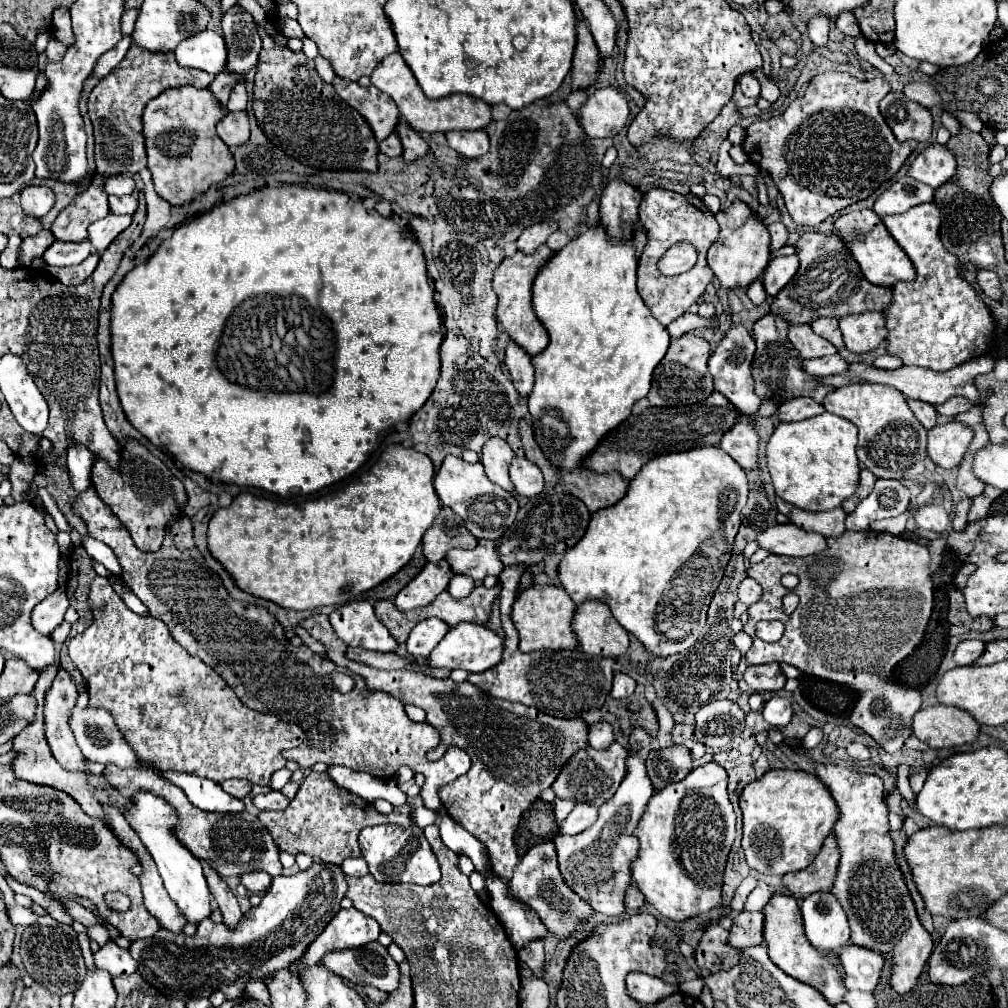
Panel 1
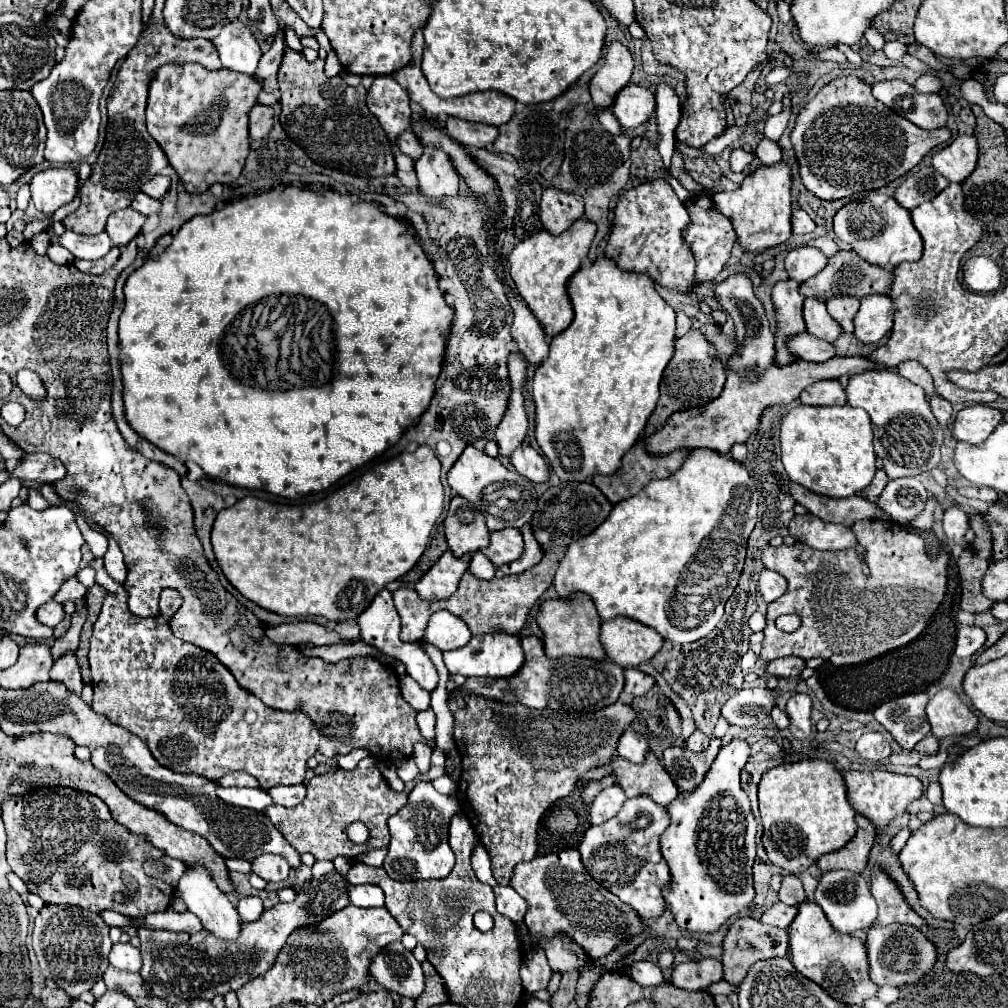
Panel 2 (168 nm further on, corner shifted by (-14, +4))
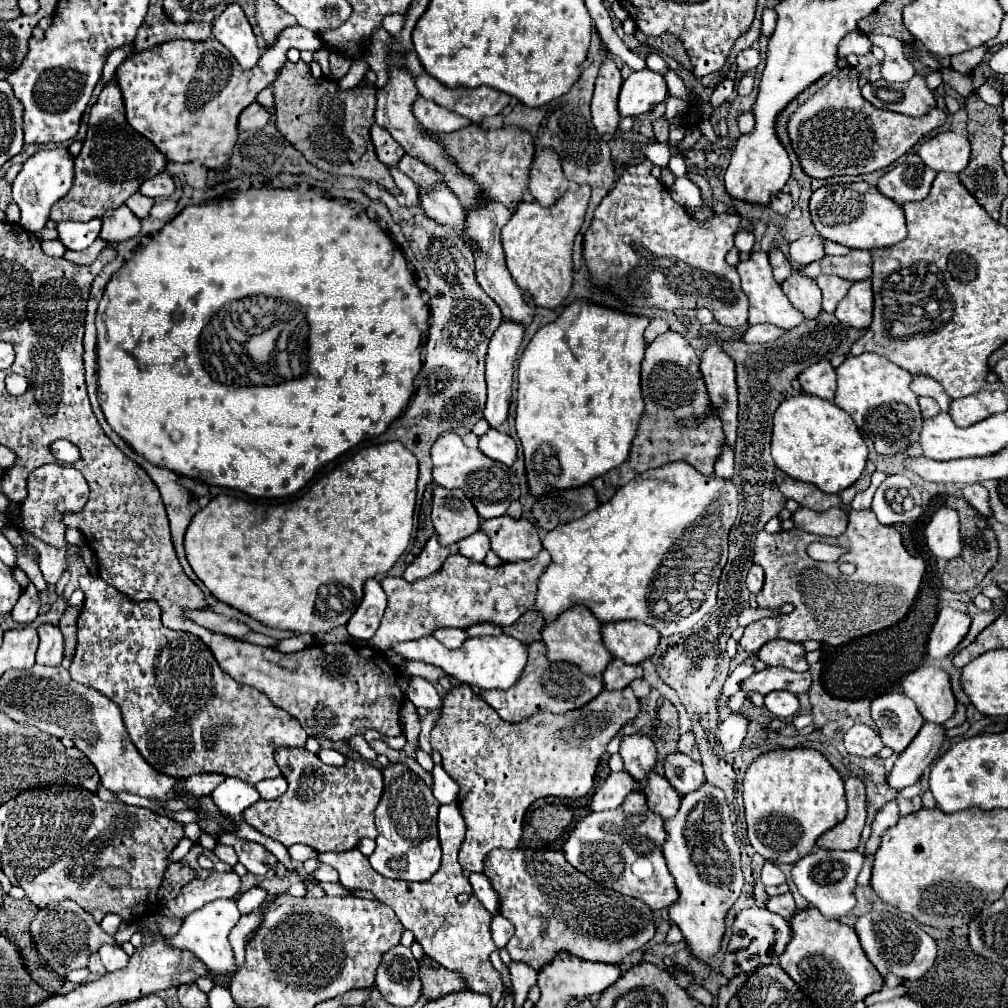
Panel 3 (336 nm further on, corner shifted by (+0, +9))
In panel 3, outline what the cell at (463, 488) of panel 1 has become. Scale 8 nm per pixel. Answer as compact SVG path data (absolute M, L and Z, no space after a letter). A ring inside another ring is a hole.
M454 432L438 436L438 440L434 442L434 446L430 450L430 458L432 458L432 478L434 478L434 482L442 488L464 490L464 494L472 500L480 518L484 518L484 520L504 516L510 502L520 498L520 486L518 486L516 474L508 466L502 466L500 462L486 458L480 450L468 448L462 442L462 438Z

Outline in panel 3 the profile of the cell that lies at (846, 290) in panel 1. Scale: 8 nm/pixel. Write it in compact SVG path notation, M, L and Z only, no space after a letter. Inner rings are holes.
M852 250L848 256L824 256L802 268L802 272L810 278L818 278L820 274L836 274L850 282L866 280L872 276L872 258L868 250Z

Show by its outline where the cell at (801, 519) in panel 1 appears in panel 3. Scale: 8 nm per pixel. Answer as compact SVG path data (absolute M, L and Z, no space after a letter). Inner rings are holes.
M774 470L776 472L776 486L782 490L782 494L786 498L792 498L796 500L800 506L804 508L810 508L810 510L828 510L832 506L840 506L840 508L848 508L842 504L842 500L838 498L838 494L826 494L822 492L820 488L812 486L812 484L806 484L806 482L800 482L800 480L794 480L790 478L788 474L784 474L782 470Z

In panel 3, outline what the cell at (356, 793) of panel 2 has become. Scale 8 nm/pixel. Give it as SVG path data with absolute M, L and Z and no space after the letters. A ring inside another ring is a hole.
M282 748L276 750L276 764L288 780L288 790L276 800L258 800L254 806L244 810L244 820L256 828L260 834L282 842L286 848L292 844L306 844L316 852L346 852L356 848L360 838L376 838L374 826L374 810L380 802L384 780L382 772L374 768L370 762L350 758L344 766L328 766L316 754L310 754L306 748Z

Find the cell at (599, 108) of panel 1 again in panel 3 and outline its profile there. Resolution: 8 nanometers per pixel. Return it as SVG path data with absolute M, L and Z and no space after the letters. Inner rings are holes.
M644 68L642 72L632 72L620 90L618 110L620 116L640 116L652 110L656 104L664 102L668 86L662 74Z

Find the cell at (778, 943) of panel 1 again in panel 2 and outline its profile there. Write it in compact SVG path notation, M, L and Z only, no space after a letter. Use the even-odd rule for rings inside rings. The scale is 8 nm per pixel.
M810 901L798 903L798 915L788 927L788 937L790 937L792 965L804 977L816 981L834 999L846 1005L862 1005L864 999L876 995L878 987L868 977L868 957L864 941L836 933L828 923L824 911L820 911L816 903Z

